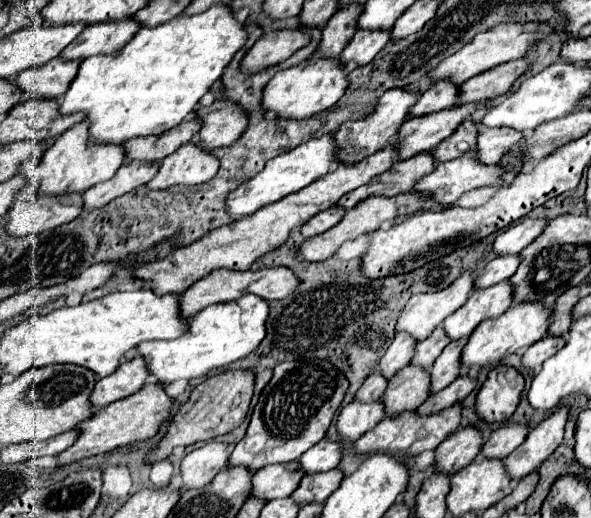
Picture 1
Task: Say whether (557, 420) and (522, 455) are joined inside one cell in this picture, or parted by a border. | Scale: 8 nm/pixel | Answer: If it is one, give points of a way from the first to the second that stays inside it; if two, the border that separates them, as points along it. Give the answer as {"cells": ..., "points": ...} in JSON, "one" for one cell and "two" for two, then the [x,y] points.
{"cells":"one","points":[[543,444]]}

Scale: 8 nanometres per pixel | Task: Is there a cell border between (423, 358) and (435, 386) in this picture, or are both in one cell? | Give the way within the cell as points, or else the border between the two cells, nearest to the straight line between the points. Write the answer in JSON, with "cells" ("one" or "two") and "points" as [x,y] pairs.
{"cells":"two","points":[[429,371],[434,365],[436,358],[440,356],[442,350],[451,341]]}

